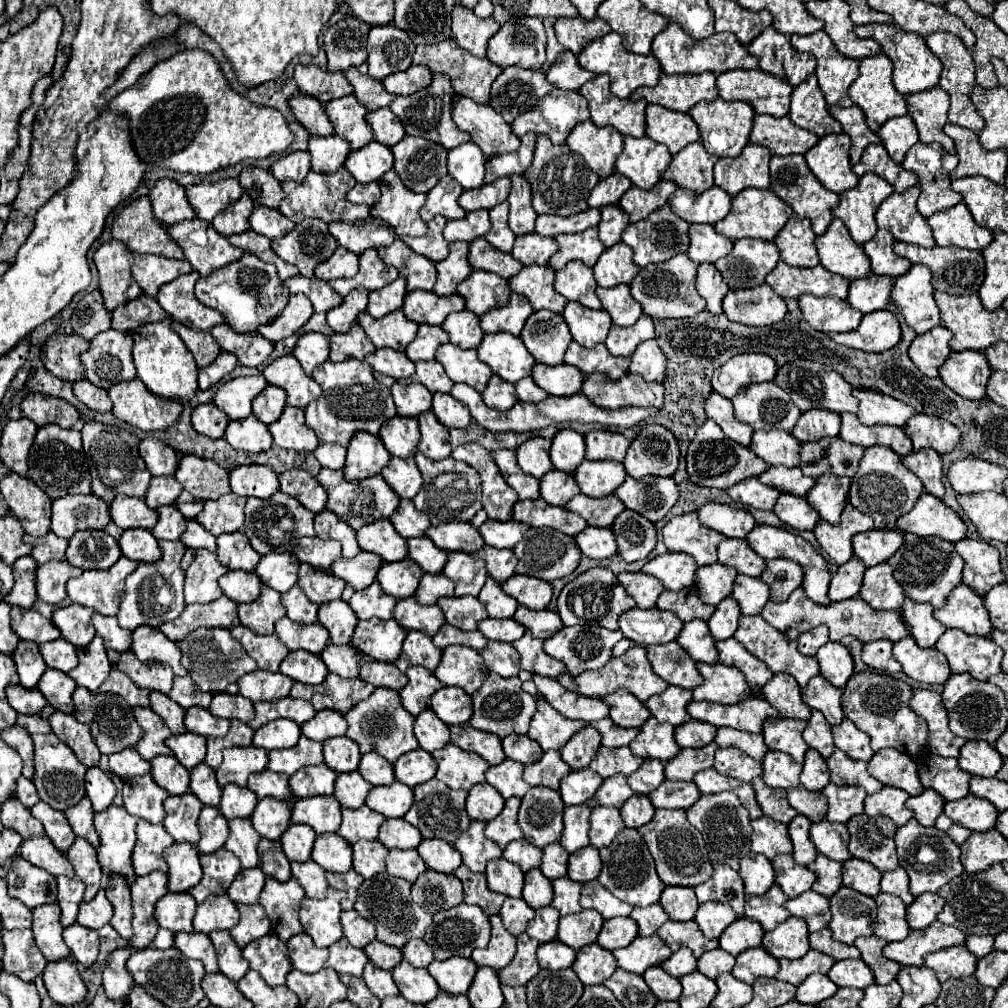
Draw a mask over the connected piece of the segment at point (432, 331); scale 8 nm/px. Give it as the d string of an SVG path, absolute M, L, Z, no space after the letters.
M422 324L418 328L418 336L408 344L406 354L412 356L414 362L418 360L432 360L434 352L438 350L438 346L448 342L448 332L442 326L430 326L430 324Z

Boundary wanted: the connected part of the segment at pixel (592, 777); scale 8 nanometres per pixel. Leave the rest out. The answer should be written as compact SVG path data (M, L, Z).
M582 768L570 772L568 776L564 776L564 780L560 780L560 796L566 806L584 804L596 794L602 782L604 780L600 778L600 774L592 772L590 768Z

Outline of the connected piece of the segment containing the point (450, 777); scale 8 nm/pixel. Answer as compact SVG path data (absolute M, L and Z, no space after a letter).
M454 744L444 746L442 750L432 754L438 762L436 778L442 780L450 788L470 790L474 784L484 782L484 774L488 770L488 762L474 752L466 752L456 748Z

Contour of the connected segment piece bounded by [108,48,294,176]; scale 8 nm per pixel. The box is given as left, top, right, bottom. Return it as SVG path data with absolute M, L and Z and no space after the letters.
M180 50L168 60L158 62L150 72L146 72L138 84L118 94L108 108L112 112L122 112L130 118L130 134L134 140L134 148L138 156L146 164L172 168L176 172L210 174L228 164L238 164L246 158L266 158L272 152L284 152L292 142L292 130L288 128L286 118L272 106L254 104L246 96L240 96L232 90L226 80L218 60L208 50Z

